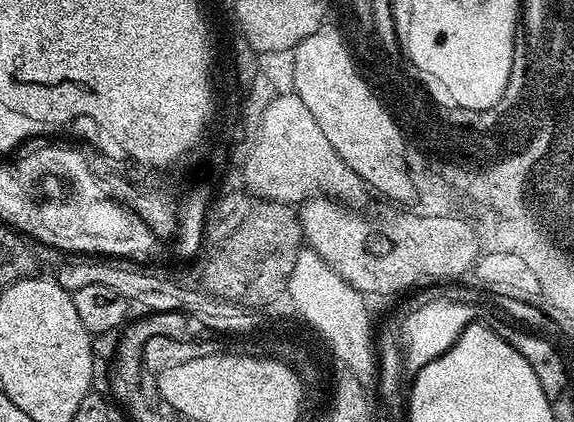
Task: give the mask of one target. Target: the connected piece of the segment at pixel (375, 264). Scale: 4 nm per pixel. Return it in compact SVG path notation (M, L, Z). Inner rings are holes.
M314 196L302 203L299 208L299 215L301 217L301 234L304 243L316 252L319 259L330 267L331 271L339 274L343 279L354 287L359 292L366 292L367 294L385 294L389 297L396 297L402 292L408 292L421 288L424 284L437 284L440 280L447 280L446 282L457 282L462 279L461 276L465 271L469 272L477 263L479 257L479 244L475 233L475 228L472 223L469 224L465 220L460 220L457 216L420 216L417 212L389 212L386 216L364 216L363 213L357 212L361 210L354 210L352 207L346 206L339 200L332 199L328 196Z

